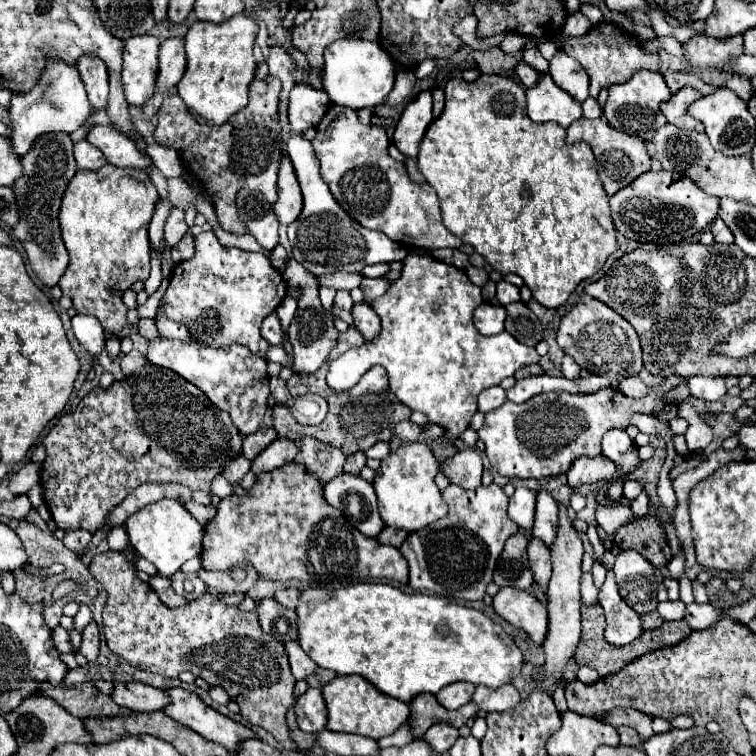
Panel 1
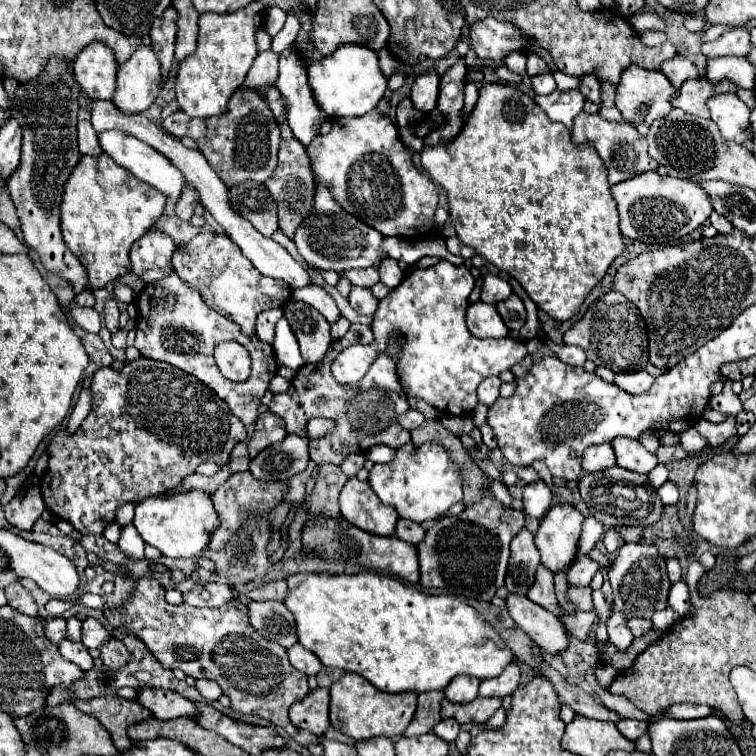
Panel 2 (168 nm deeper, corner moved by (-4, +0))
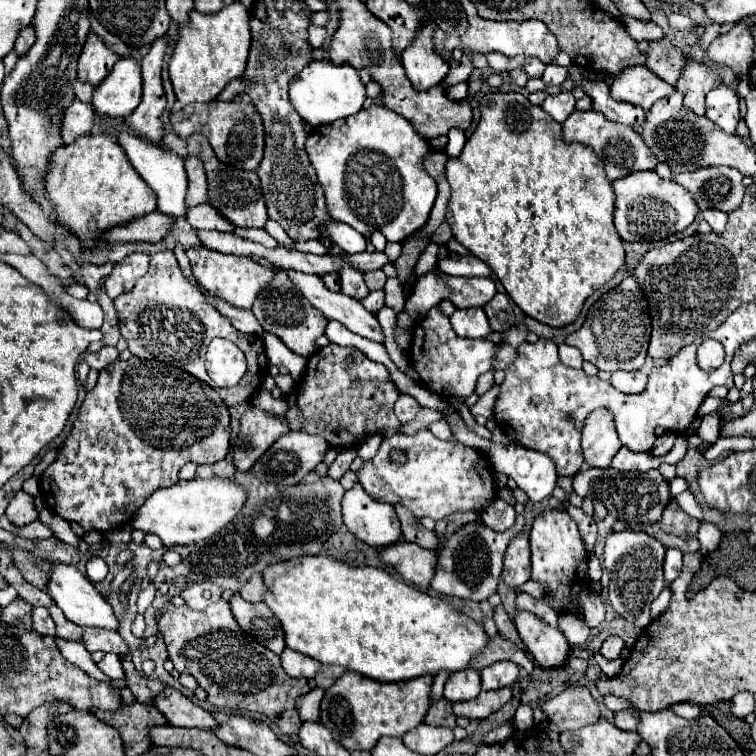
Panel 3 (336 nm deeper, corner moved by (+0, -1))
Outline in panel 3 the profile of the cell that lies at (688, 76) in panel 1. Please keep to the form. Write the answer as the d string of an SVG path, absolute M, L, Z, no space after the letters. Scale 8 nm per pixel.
M669 39L663 41L651 41L647 49L647 67L667 81L669 85L675 85L679 79L679 73L683 71L687 63L687 57L681 53L679 47L671 45Z

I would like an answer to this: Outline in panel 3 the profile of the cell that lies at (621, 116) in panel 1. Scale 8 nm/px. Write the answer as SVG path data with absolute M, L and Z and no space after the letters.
M645 65L625 67L611 85L611 97L649 111L659 99L673 95L675 89L651 73Z

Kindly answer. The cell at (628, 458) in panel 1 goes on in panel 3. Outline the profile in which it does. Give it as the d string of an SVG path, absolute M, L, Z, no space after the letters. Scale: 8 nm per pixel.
M621 447L613 457L611 467L619 471L649 471L649 469L657 469L663 461L665 457L655 457L651 451L635 453L635 451L629 451L627 447Z

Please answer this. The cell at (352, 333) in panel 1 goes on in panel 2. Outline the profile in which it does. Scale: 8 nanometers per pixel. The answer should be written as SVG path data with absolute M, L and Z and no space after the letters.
M351 324L349 332L341 340L331 342L327 354L319 362L305 364L295 374L289 390L275 394L269 404L269 410L287 422L289 434L307 436L307 422L311 418L329 418L335 422L333 432L317 440L311 440L309 448L311 448L311 460L315 464L325 464L325 462L341 464L345 456L365 454L375 444L399 448L411 440L409 432L399 424L399 414L403 414L409 408L409 402L407 402L407 396L403 394L403 388L399 386L395 364L387 354L379 354L379 358L371 364L369 372L357 384L347 384L347 386L339 384L335 382L331 374L331 364L345 346L369 344L371 340L375 338L369 326Z

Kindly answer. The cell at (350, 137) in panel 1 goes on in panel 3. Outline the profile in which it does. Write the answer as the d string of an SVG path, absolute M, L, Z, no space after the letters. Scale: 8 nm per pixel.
M371 105L369 109L359 111L359 115L353 115L347 119L341 127L323 125L311 131L305 151L309 155L311 165L317 171L317 179L325 189L327 199L327 211L335 221L343 221L369 237L373 231L381 231L387 241L405 241L411 233L421 229L431 213L431 207L437 197L437 185L435 181L423 171L419 159L423 159L423 151L427 151L429 143L415 135L411 123L397 115L395 111L389 111L383 105Z

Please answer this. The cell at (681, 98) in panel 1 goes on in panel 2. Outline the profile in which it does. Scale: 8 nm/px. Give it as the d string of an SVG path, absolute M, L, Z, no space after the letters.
M707 78L687 80L683 82L679 96L673 98L671 104L685 110L687 114L709 118L707 100L715 94L725 94L725 92L737 92L735 82L707 82Z

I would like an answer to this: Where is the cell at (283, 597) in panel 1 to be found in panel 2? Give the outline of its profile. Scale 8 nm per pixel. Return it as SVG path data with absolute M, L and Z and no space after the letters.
M273 580L273 582L267 582L251 592L247 592L247 598L249 600L285 600L287 596L287 582L285 580Z

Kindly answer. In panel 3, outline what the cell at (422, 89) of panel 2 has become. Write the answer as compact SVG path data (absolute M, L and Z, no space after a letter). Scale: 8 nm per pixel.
M423 27L423 31L419 31L415 43L403 51L401 63L417 91L427 91L439 85L449 73L447 61L435 51L431 43L431 27Z

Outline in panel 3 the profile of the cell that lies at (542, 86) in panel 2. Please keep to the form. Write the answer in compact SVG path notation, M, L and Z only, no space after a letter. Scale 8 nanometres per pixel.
M547 65L543 71L543 81L547 85L561 85L567 77L567 69L565 67L557 67L557 65Z

